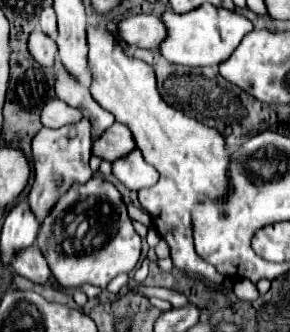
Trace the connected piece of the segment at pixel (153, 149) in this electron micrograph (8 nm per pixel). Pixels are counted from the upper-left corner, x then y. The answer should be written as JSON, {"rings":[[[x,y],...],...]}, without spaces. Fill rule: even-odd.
{"rings":[[[104,25],[88,31],[88,47],[88,61],[94,75],[90,85],[92,97],[102,109],[110,111],[118,123],[130,129],[144,161],[154,165],[160,173],[160,181],[154,187],[138,191],[138,201],[150,213],[158,235],[168,243],[174,267],[178,271],[198,273],[220,285],[224,277],[194,251],[192,205],[200,205],[202,201],[222,201],[222,197],[230,193],[230,177],[226,177],[226,169],[230,169],[230,153],[224,137],[218,129],[206,127],[162,101],[156,91],[152,67],[124,55],[116,37],[112,37]]]}

